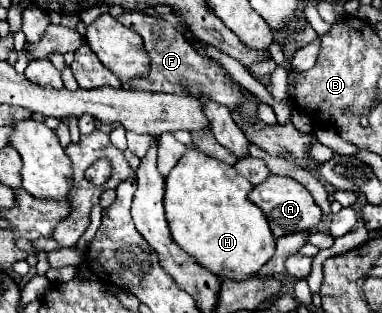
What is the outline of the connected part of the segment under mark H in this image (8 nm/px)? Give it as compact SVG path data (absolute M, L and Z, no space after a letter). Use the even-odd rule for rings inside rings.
M188 149L166 177L164 209L172 239L200 265L218 277L248 279L274 253L274 235L264 213L248 197L252 185L234 165L222 163L200 149Z

